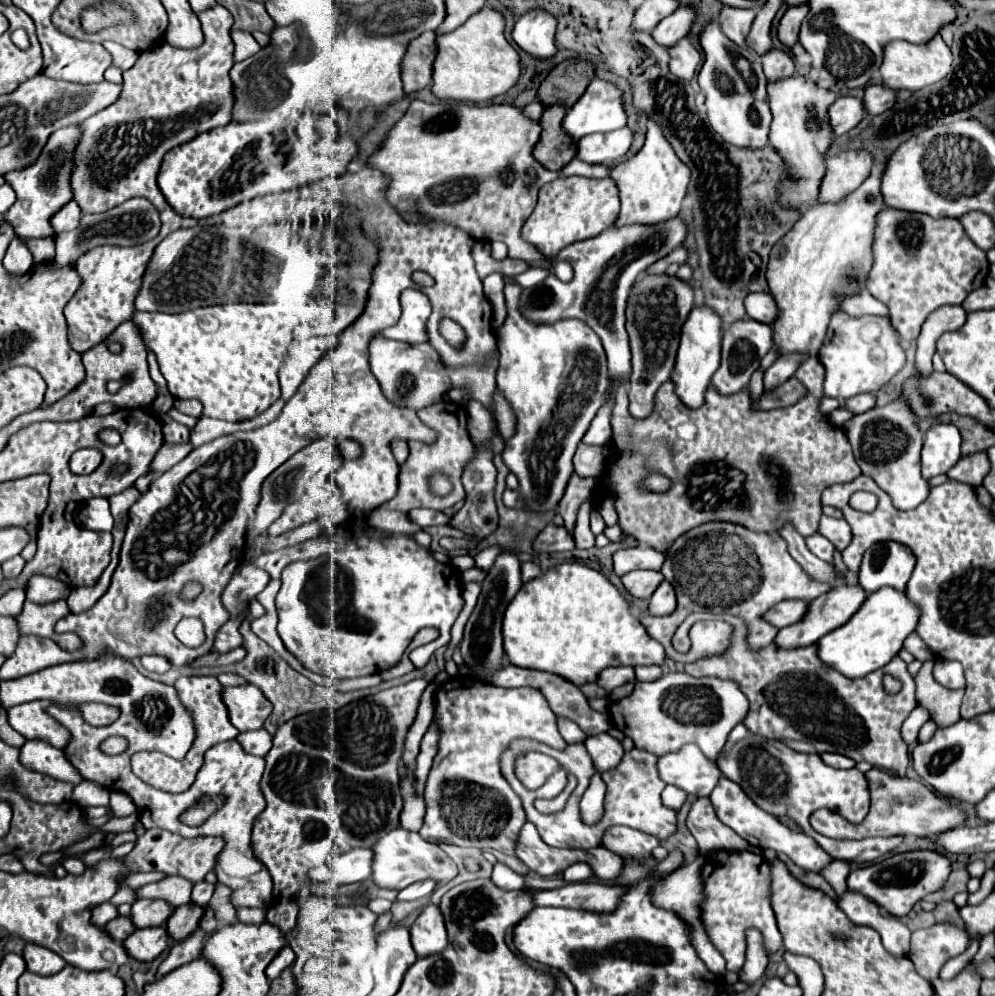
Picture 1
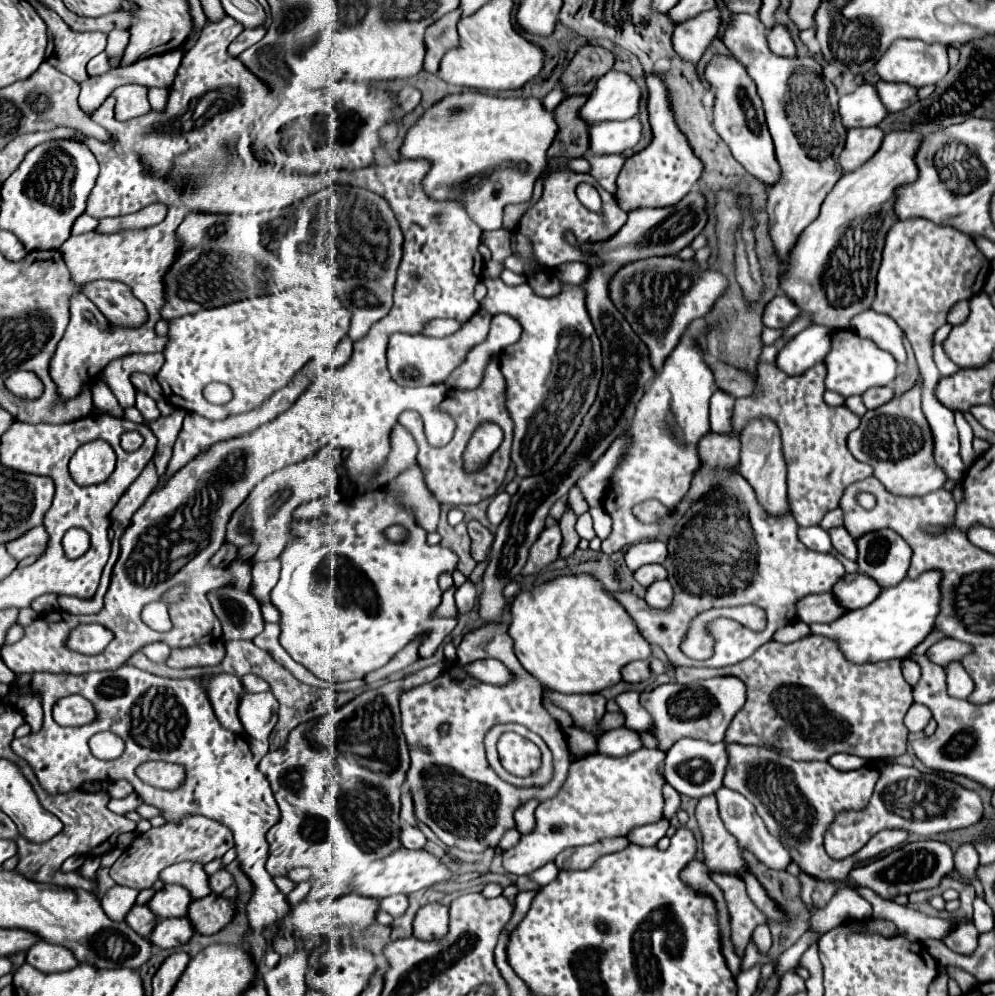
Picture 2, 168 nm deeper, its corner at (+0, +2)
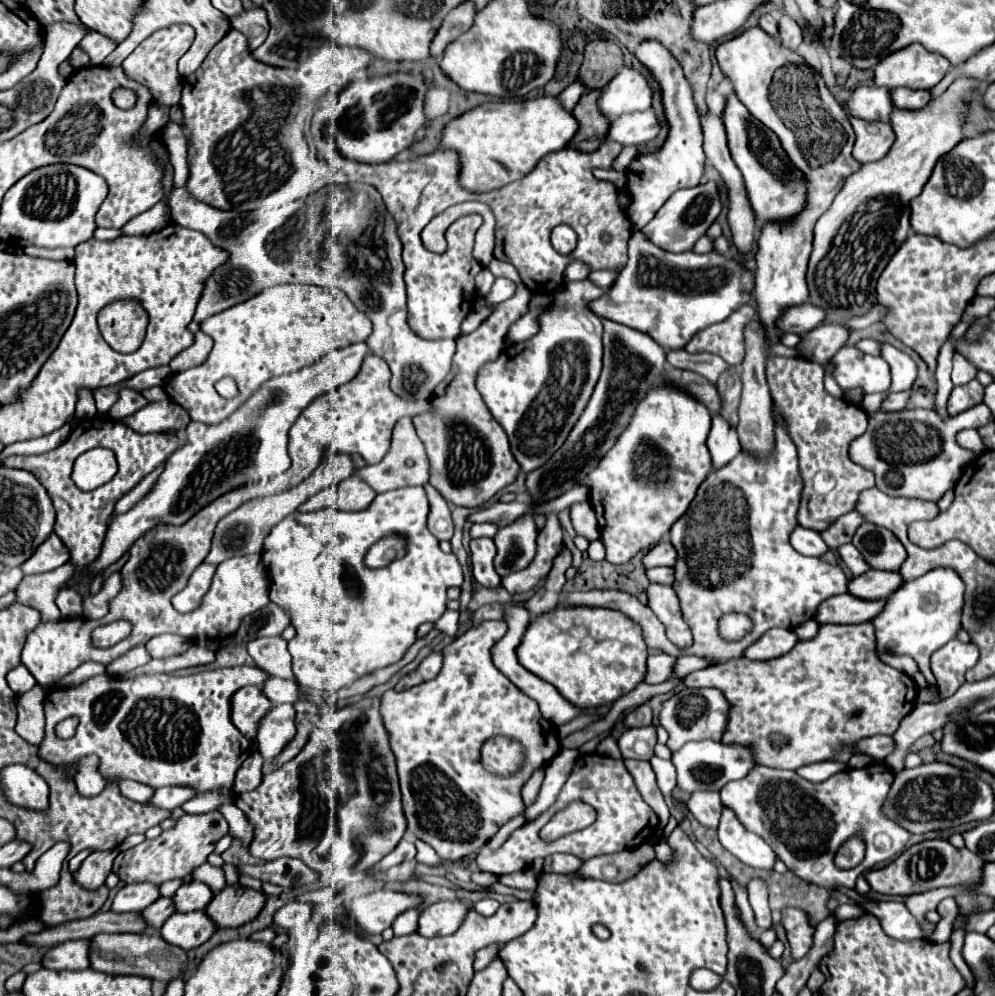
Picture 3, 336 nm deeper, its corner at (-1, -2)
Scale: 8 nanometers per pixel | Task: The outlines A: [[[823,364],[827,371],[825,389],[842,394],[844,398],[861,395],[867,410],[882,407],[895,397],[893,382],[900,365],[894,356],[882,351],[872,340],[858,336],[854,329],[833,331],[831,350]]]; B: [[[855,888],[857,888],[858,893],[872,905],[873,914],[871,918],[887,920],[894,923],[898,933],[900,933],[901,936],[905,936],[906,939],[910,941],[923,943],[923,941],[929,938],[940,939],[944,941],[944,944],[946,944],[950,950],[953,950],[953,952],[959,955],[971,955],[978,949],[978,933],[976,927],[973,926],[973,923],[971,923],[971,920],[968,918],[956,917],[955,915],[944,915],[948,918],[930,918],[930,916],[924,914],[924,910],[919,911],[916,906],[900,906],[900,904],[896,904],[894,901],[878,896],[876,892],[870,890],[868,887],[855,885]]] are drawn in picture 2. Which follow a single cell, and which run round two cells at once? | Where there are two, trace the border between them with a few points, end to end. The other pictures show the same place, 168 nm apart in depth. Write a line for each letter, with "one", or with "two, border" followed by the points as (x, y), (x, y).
A: two, border (892, 385), (870, 387), (861, 395)
B: two, border (970, 923), (959, 924), (944, 938), (944, 941)

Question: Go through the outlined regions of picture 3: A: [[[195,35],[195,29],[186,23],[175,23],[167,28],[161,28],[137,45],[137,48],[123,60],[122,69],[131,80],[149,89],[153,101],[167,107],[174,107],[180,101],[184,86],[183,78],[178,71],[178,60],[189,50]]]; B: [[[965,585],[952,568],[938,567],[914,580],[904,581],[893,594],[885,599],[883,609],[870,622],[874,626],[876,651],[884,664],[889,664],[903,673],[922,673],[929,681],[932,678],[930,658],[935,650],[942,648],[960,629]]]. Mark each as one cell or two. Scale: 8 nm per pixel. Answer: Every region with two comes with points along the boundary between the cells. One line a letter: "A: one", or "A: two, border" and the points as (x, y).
A: one
B: two, border (878, 653), (906, 654), (918, 665), (920, 672)

